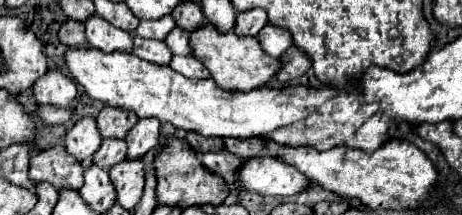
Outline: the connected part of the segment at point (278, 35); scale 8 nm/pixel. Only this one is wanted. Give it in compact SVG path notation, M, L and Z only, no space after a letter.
M272 24L262 28L262 32L258 34L258 40L260 40L264 52L270 56L276 56L276 58L282 56L292 46L292 34L286 32L286 28L278 28Z

